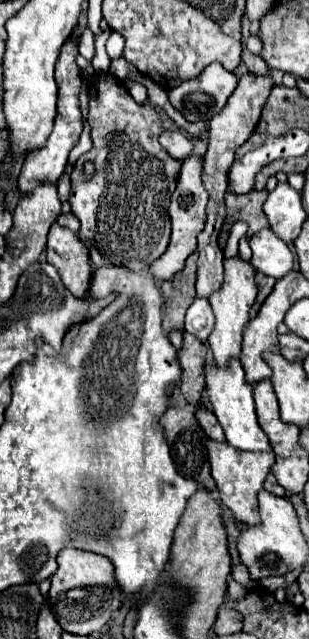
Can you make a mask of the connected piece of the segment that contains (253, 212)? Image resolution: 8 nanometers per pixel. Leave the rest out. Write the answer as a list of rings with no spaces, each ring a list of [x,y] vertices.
[[[227,191],[227,197],[225,197],[227,217],[225,217],[225,223],[223,223],[223,229],[219,235],[221,247],[225,247],[225,243],[227,243],[227,233],[231,231],[231,225],[239,219],[249,225],[247,237],[255,235],[263,227],[269,227],[269,221],[263,213],[265,199],[267,199],[267,191],[251,191],[247,195],[235,195],[235,193]]]

